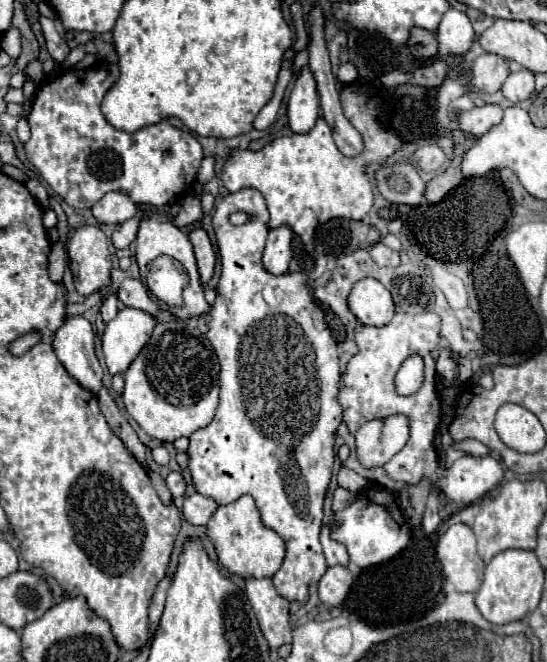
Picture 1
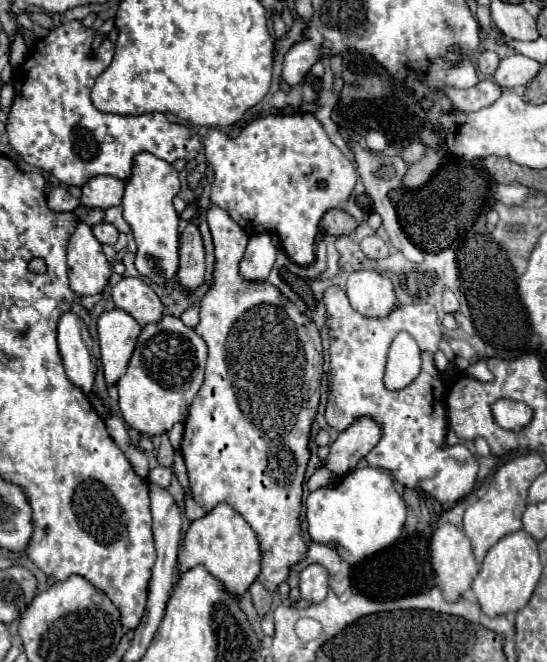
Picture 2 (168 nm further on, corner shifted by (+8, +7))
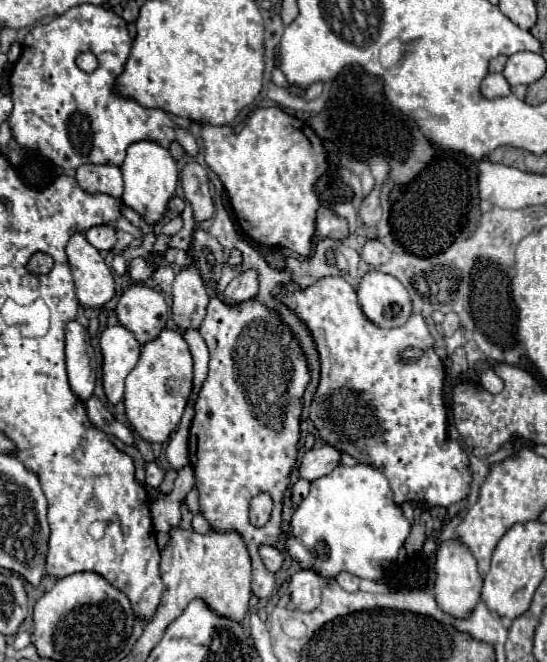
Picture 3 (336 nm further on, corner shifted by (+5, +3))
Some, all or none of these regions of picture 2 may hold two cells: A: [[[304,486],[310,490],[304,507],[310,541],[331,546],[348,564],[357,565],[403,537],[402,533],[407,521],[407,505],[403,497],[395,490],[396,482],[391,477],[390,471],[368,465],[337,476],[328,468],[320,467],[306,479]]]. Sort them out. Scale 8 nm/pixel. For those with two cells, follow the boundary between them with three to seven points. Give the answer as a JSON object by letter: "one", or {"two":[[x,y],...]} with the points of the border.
{"A":{"two":[[338,476],[331,484],[321,485],[310,492]]}}

